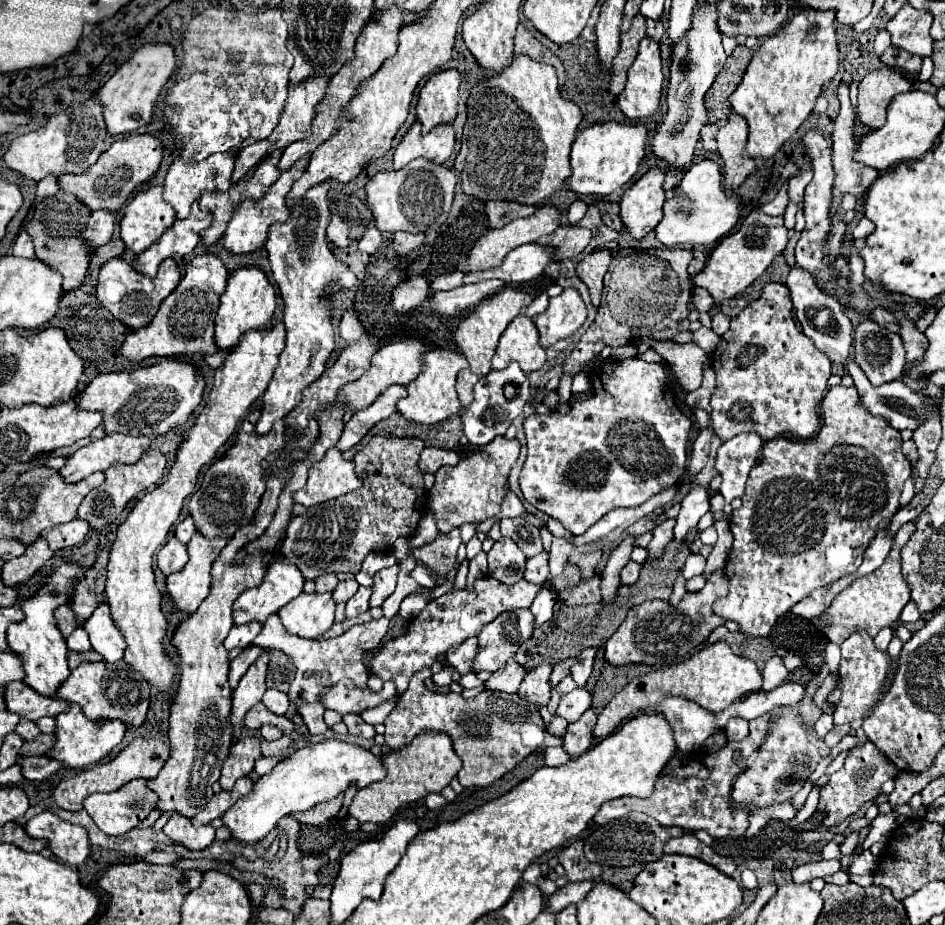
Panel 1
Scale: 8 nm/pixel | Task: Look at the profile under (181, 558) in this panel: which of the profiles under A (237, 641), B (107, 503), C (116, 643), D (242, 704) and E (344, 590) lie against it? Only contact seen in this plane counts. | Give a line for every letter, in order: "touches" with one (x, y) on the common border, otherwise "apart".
A: apart
B: apart
C: apart
D: apart
E: apart

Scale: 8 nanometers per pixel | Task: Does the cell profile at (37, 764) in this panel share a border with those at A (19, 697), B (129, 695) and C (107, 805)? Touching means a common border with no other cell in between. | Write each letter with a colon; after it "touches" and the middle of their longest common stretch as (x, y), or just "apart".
A: apart
B: apart
C: apart

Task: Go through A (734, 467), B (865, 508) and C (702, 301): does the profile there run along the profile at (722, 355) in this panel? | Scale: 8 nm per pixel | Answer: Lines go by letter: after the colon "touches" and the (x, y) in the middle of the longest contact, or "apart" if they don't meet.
A: touches (747, 432)
B: touches (820, 414)
C: apart

